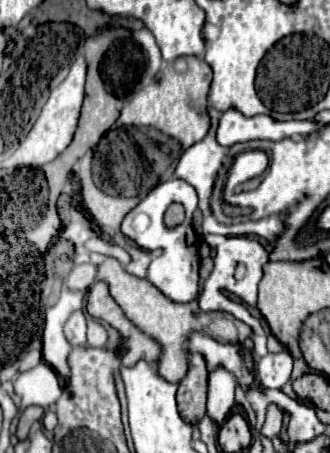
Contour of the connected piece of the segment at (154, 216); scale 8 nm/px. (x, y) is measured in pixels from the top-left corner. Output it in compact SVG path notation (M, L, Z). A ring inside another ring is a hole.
M169 179L165 183L159 183L155 189L149 191L149 195L135 207L131 209L123 223L121 223L121 233L133 239L141 249L163 249L165 253L157 259L151 261L147 269L147 279L171 301L175 303L189 303L197 297L199 289L199 235L195 233L191 225L193 211L197 209L197 191L193 187L187 187L183 179ZM179 201L185 207L185 221L177 225L175 229L167 229L163 225L163 213L165 209L173 203Z

